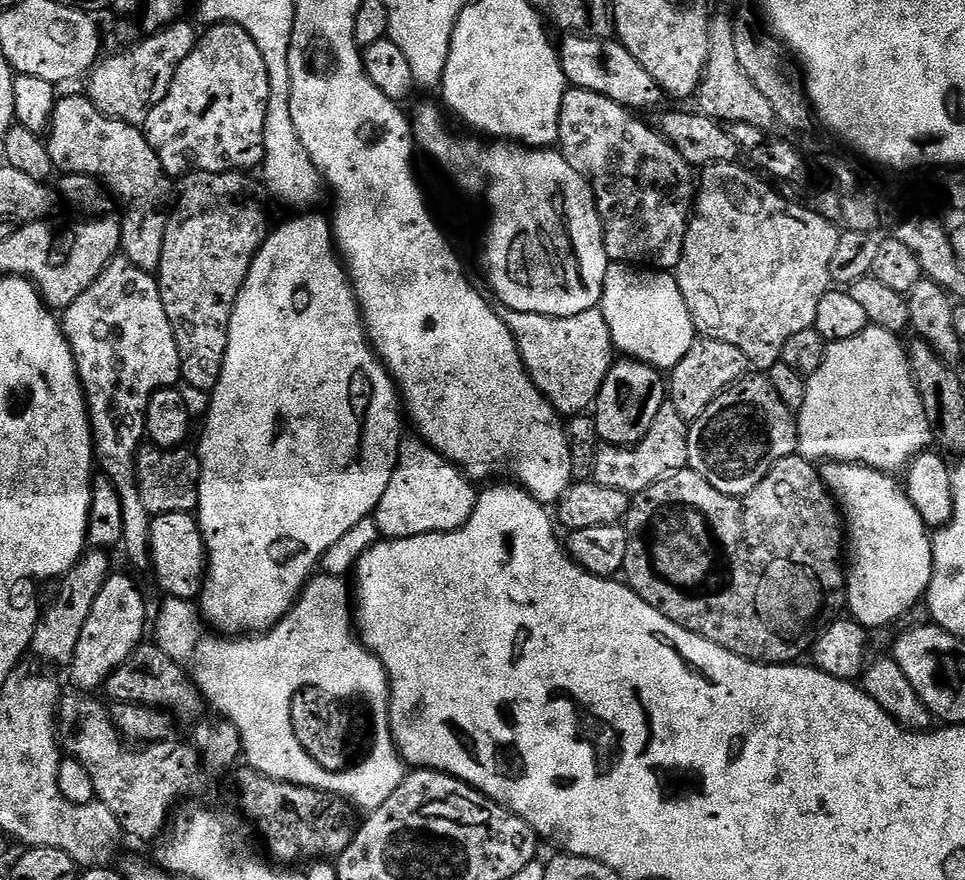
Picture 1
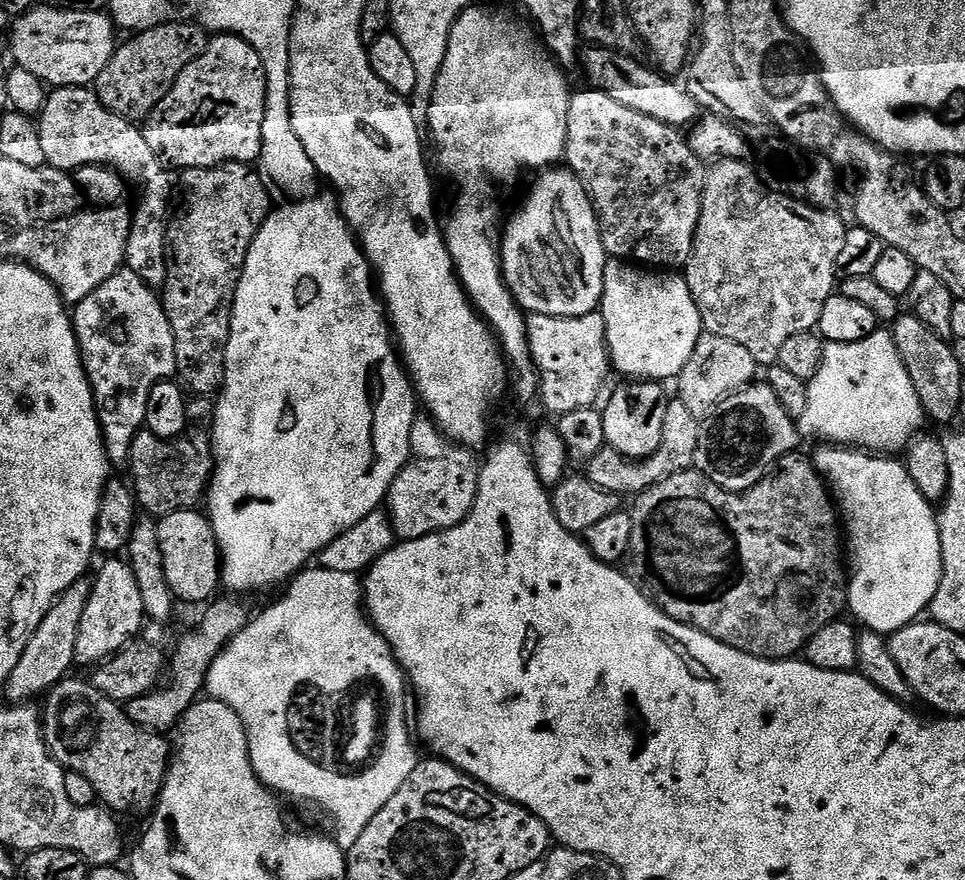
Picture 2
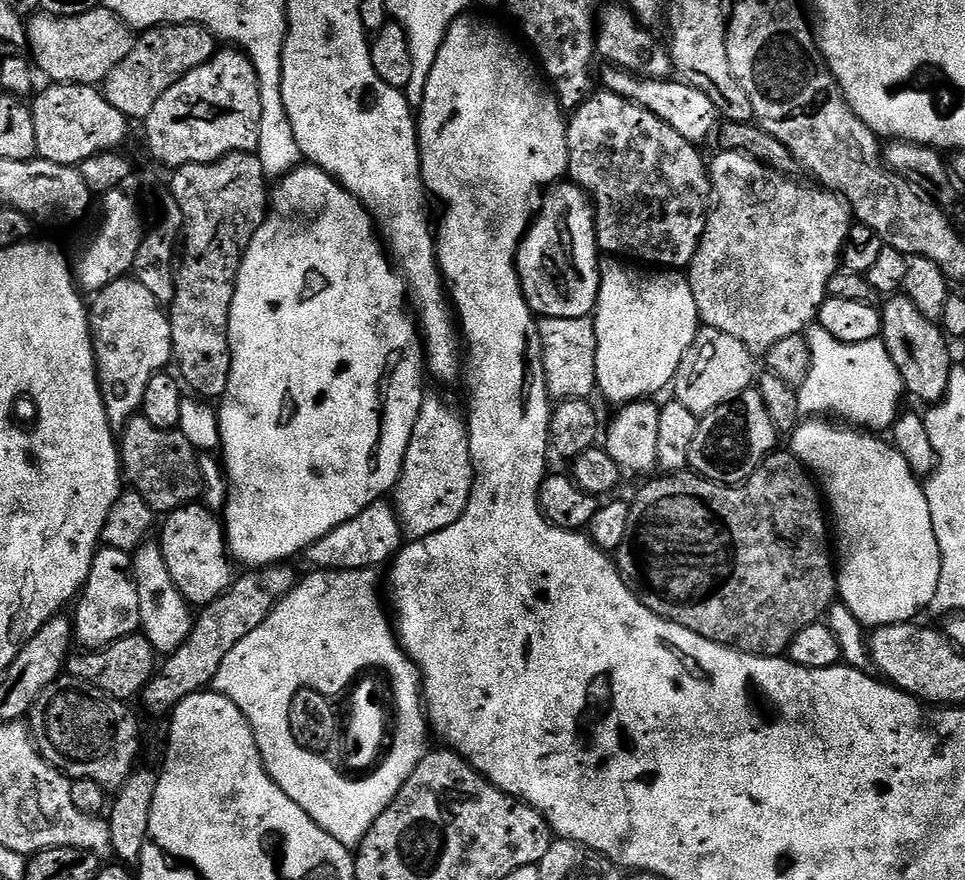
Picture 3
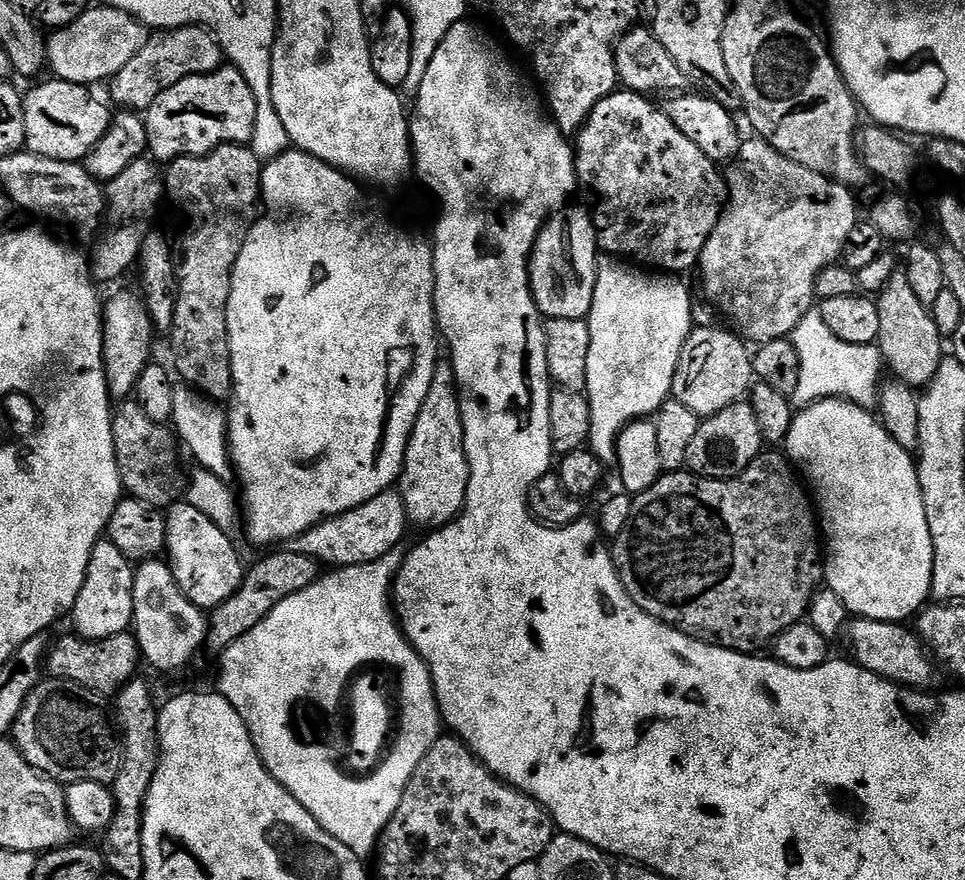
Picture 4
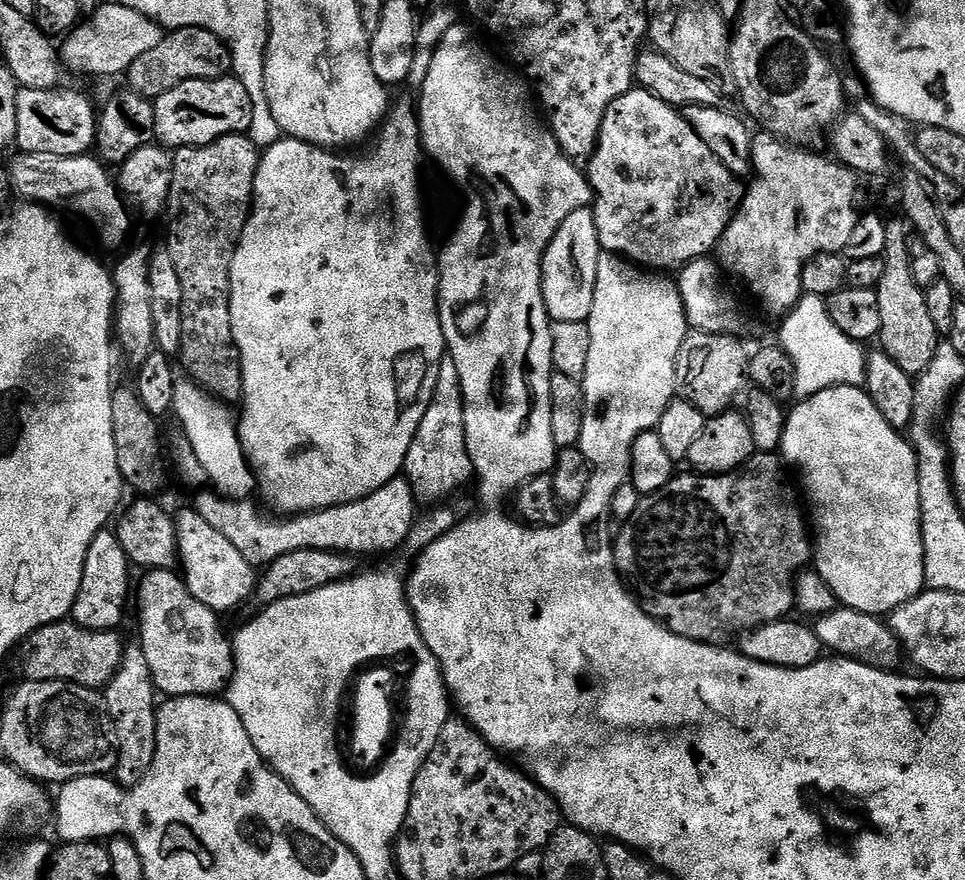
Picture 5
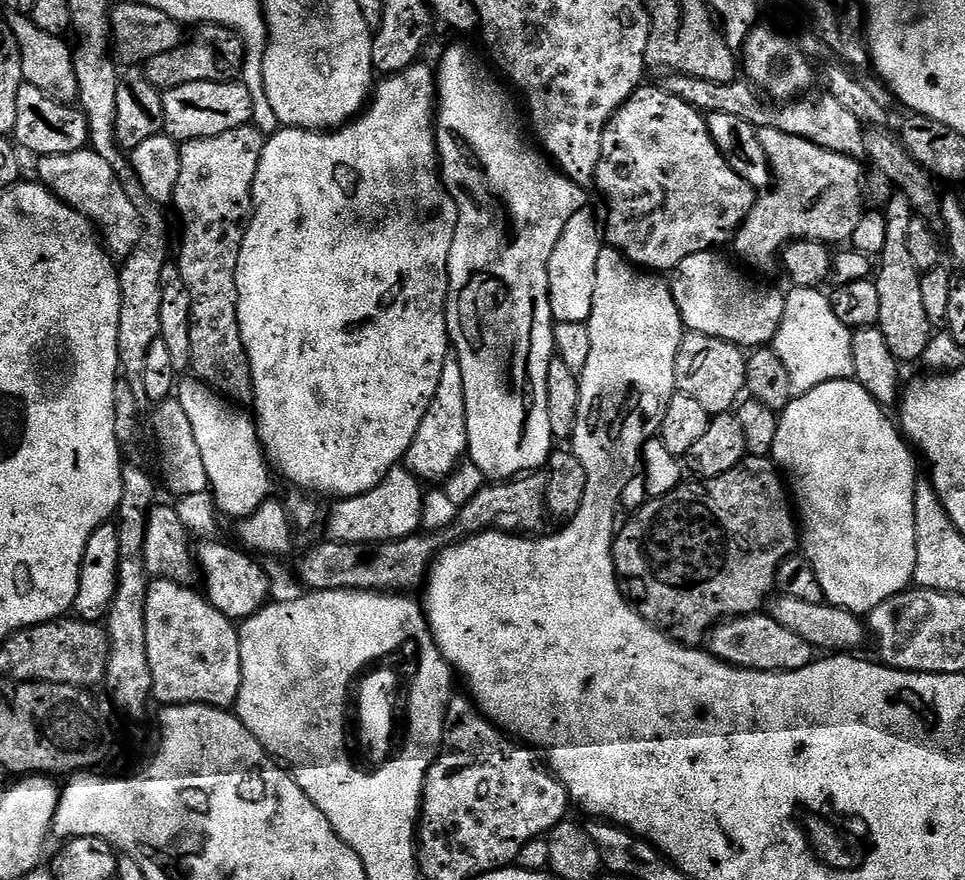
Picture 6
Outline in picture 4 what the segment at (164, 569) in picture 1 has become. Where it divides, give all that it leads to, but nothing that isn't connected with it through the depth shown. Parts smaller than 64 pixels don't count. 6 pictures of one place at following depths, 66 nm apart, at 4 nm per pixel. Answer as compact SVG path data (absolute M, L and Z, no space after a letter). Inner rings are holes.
M177 502L172 504L164 512L166 522L166 563L172 569L174 578L194 602L202 610L211 610L218 607L226 598L233 596L242 586L246 564L240 561L240 552L237 545L202 510L197 510L195 506L190 506L187 502Z

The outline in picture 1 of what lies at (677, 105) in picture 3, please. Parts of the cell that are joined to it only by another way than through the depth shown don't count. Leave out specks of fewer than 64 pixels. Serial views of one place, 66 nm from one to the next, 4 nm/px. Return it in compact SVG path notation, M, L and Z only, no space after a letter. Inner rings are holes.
M568 34L563 38L565 40L558 44L560 65L571 87L602 94L629 110L652 108L662 100L662 93L656 87L654 78L650 78L650 74L638 66L634 54L630 54L630 50L626 50L626 46L622 46L619 40L594 40L579 34Z

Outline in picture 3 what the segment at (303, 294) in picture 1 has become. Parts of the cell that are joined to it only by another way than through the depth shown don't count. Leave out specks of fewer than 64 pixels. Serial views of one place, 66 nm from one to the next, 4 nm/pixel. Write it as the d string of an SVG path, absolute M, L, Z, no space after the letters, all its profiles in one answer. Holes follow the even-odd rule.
M305 163L301 167L292 169L291 172L279 177L277 184L280 185L277 188L275 185L270 192L270 211L264 217L263 226L252 236L250 246L244 252L240 269L236 275L236 289L234 290L234 298L230 306L230 322L228 323L228 345L232 351L230 382L226 386L223 397L218 404L218 415L220 417L219 451L221 453L224 452L224 464L222 463L222 468L226 473L226 479L228 481L228 501L224 503L224 511L222 513L222 520L226 525L228 551L237 565L248 564L244 566L252 570L269 568L271 564L282 564L291 561L293 559L291 556L296 556L299 552L300 555L307 553L308 547L314 542L318 542L318 538L326 538L326 534L330 534L330 530L342 526L342 522L350 522L350 518L358 518L358 514L362 514L362 510L366 510L366 506L385 499L395 489L396 483L400 481L400 471L406 458L406 446L410 446L410 434L414 430L414 422L418 422L418 410L422 406L426 395L426 389L424 389L424 376L426 380L426 353L422 343L422 337L418 331L417 321L413 317L412 320L408 317L408 312L410 313L410 304L408 301L410 293L406 287L406 281L403 275L394 267L393 261L390 259L389 253L386 251L385 245L378 235L376 221L361 206L358 198L354 198L334 177L326 174L314 164Z

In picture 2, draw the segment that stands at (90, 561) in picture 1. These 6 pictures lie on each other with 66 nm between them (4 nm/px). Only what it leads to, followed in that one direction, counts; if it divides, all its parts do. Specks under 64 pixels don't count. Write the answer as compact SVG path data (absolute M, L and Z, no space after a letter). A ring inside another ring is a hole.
M84 577L73 586L64 588L61 594L63 595L57 602L55 599L49 607L43 622L39 624L38 630L23 651L22 658L3 685L2 692L5 692L9 703L29 703L37 699L36 696L42 696L65 679L69 675L68 670L75 665L78 629L92 594L91 581Z

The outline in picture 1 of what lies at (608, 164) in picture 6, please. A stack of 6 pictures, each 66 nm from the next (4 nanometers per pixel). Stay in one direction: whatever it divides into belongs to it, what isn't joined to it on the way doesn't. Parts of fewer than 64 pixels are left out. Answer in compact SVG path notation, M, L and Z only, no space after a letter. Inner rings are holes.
M569 87L562 98L562 114L558 122L558 130L560 131L558 151L566 158L566 162L570 162L570 166L574 166L574 170L578 170L578 174L584 176L584 179L592 187L592 193L596 195L596 209L600 215L600 224L604 227L604 245L609 261L618 264L643 266L648 270L674 270L682 258L688 222L694 211L698 180L694 175L692 165L686 162L686 158L682 158L682 154L678 154L678 150L674 150L674 146L670 146L670 142L666 142L664 135L656 131L649 121L647 124L646 121L639 120L636 116L639 115L635 111L622 107L618 102L614 102L602 94L594 94L590 90Z

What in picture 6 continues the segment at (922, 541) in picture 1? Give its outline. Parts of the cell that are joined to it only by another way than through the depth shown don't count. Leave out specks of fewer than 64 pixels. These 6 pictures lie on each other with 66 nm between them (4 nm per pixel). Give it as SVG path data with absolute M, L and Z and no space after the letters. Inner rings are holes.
M854 378L847 380L831 380L809 392L799 393L778 416L778 434L774 438L771 459L786 477L799 523L802 525L802 555L810 562L814 574L818 578L818 586L822 586L825 601L836 608L845 608L848 612L867 614L882 602L909 591L916 574L916 527L914 526L914 498L916 497L916 460L913 449L902 435L887 411L881 408L862 385Z

